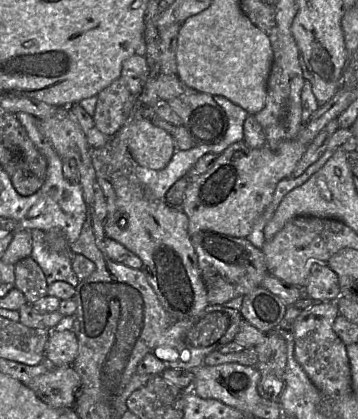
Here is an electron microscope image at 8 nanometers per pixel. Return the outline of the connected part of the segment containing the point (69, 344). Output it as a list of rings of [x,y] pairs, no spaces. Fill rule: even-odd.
[[[55,328],[45,348],[45,356],[54,367],[72,365],[78,355],[78,338],[67,328]]]

